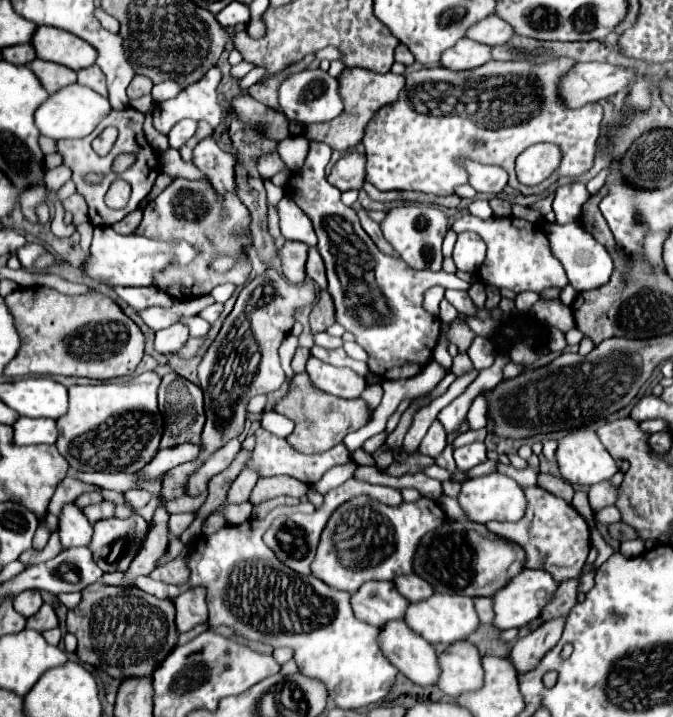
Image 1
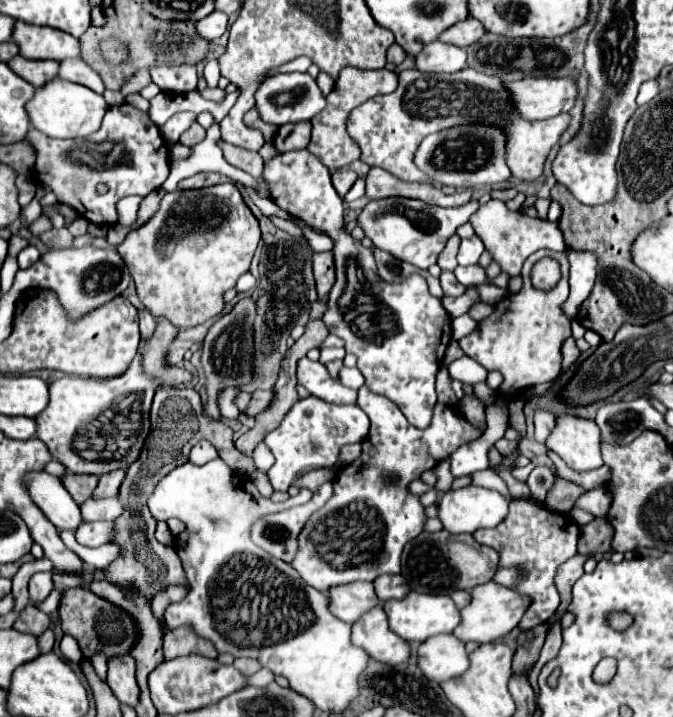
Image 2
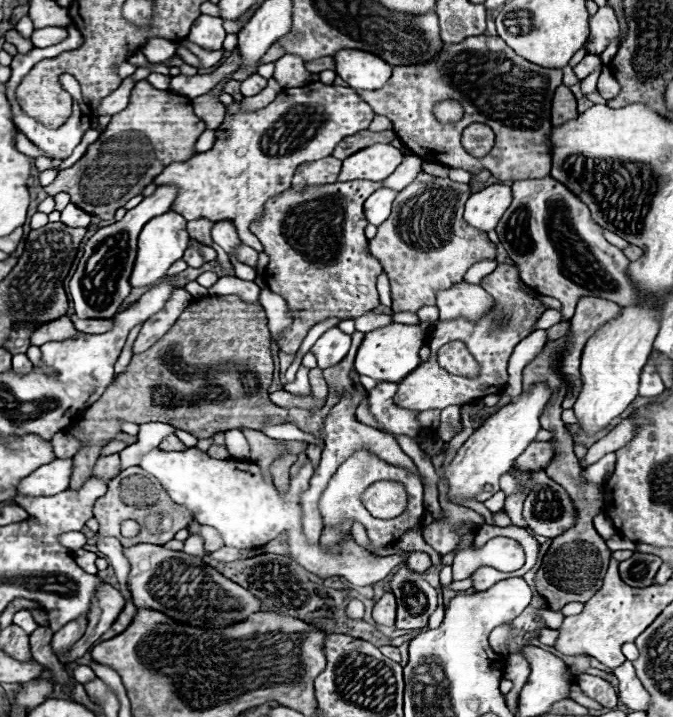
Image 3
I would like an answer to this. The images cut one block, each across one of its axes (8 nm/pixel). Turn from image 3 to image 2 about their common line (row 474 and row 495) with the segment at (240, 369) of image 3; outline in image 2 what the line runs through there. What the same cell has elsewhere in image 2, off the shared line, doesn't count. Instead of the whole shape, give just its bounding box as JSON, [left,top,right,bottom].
[60,472,98,504]

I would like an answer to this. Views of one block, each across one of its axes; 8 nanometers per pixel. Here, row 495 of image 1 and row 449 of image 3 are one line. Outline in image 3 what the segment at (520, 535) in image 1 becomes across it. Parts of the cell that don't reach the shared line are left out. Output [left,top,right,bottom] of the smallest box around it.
[516,441,554,472]

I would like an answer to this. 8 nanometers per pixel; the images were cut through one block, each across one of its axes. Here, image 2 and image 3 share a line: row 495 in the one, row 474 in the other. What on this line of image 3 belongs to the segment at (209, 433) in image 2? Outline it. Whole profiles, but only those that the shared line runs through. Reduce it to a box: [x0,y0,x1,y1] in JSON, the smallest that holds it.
[94,466,194,548]

